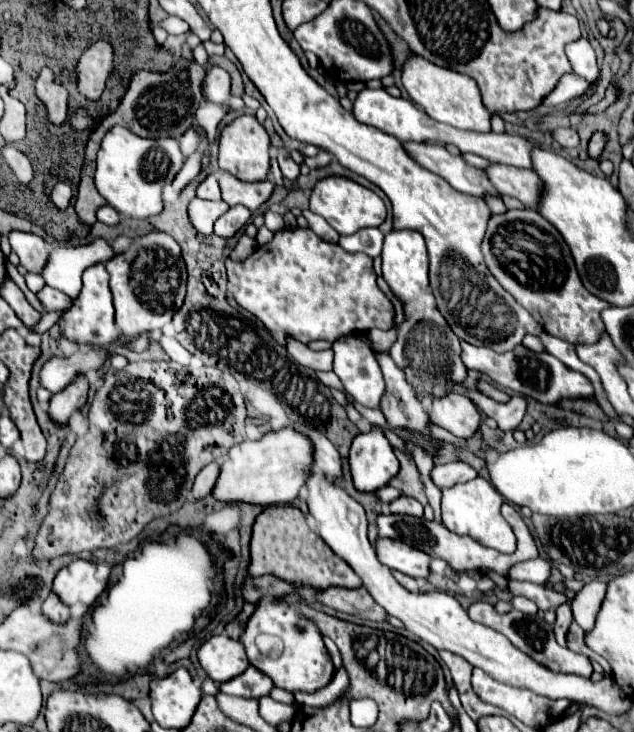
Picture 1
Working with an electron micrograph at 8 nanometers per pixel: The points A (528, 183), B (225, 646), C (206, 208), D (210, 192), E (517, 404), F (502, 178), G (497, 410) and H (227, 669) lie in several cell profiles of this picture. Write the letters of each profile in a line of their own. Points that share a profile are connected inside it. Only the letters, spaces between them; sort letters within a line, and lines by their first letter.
A F
B H
C
D
E G

